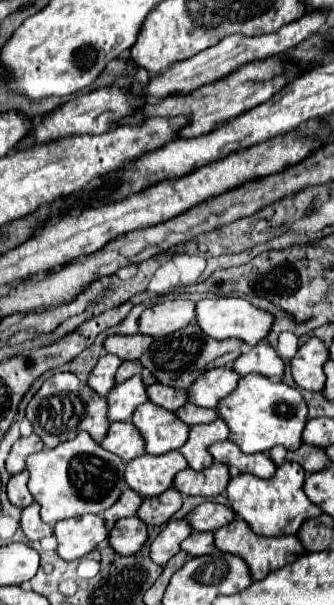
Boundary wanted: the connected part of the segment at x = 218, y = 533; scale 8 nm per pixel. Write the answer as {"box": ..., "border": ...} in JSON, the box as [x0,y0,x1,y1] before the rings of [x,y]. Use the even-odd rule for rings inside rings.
{"box":[215,518,307,580],"border":[[[235,518],[231,524],[215,530],[215,546],[221,552],[229,552],[229,554],[237,554],[237,556],[245,558],[245,562],[247,562],[247,566],[249,566],[249,570],[253,574],[253,580],[263,580],[269,572],[279,570],[279,568],[283,568],[287,564],[293,564],[297,558],[307,554],[307,550],[303,548],[303,544],[301,544],[301,540],[297,536],[279,536],[279,538],[259,536],[241,518]]]}

